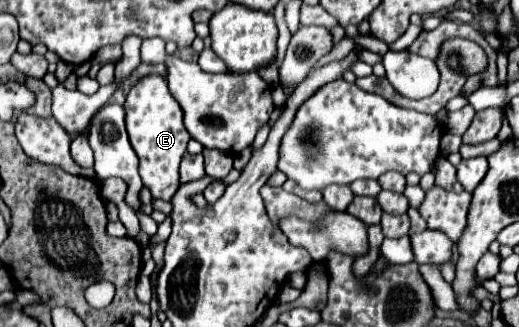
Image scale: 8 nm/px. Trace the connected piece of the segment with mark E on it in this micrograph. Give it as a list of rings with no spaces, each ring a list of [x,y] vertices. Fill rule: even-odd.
[[[152,72],[140,78],[128,92],[126,102],[126,130],[130,136],[130,144],[140,158],[140,178],[144,186],[152,190],[154,198],[172,200],[178,190],[178,166],[182,154],[186,152],[186,144],[190,134],[182,122],[182,108],[176,98],[170,94],[166,78]]]

